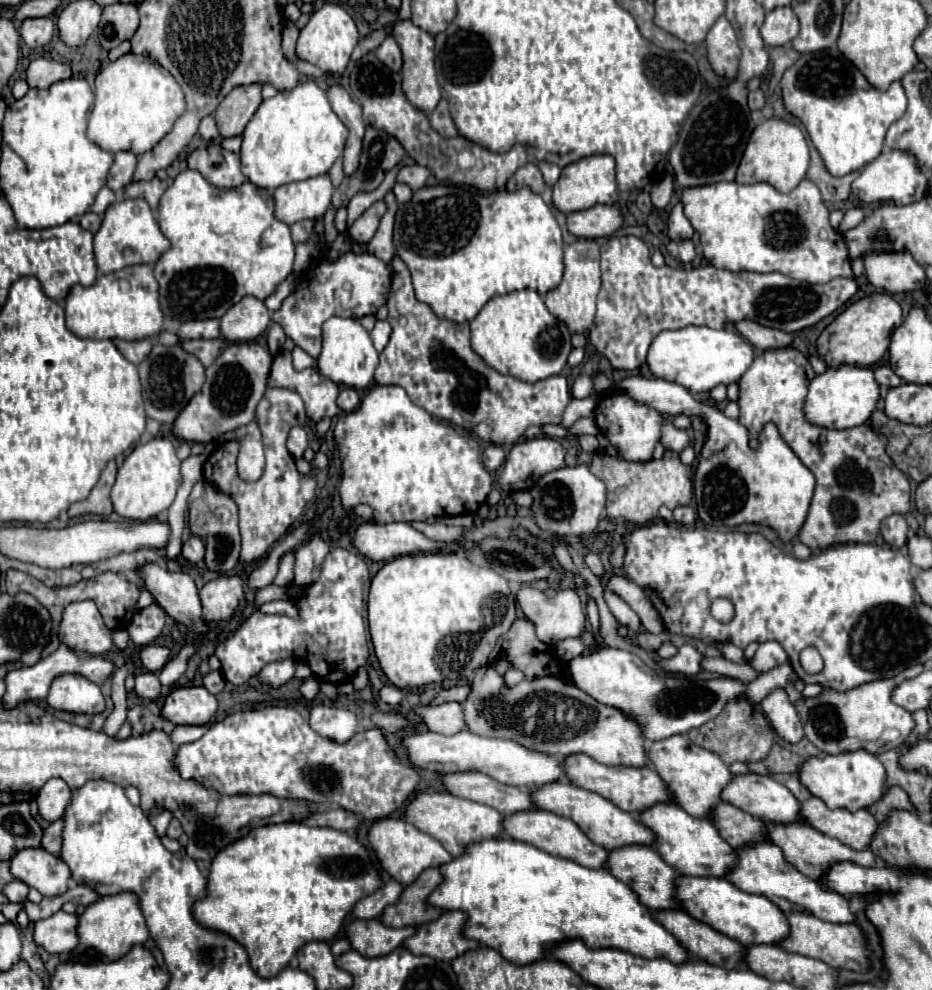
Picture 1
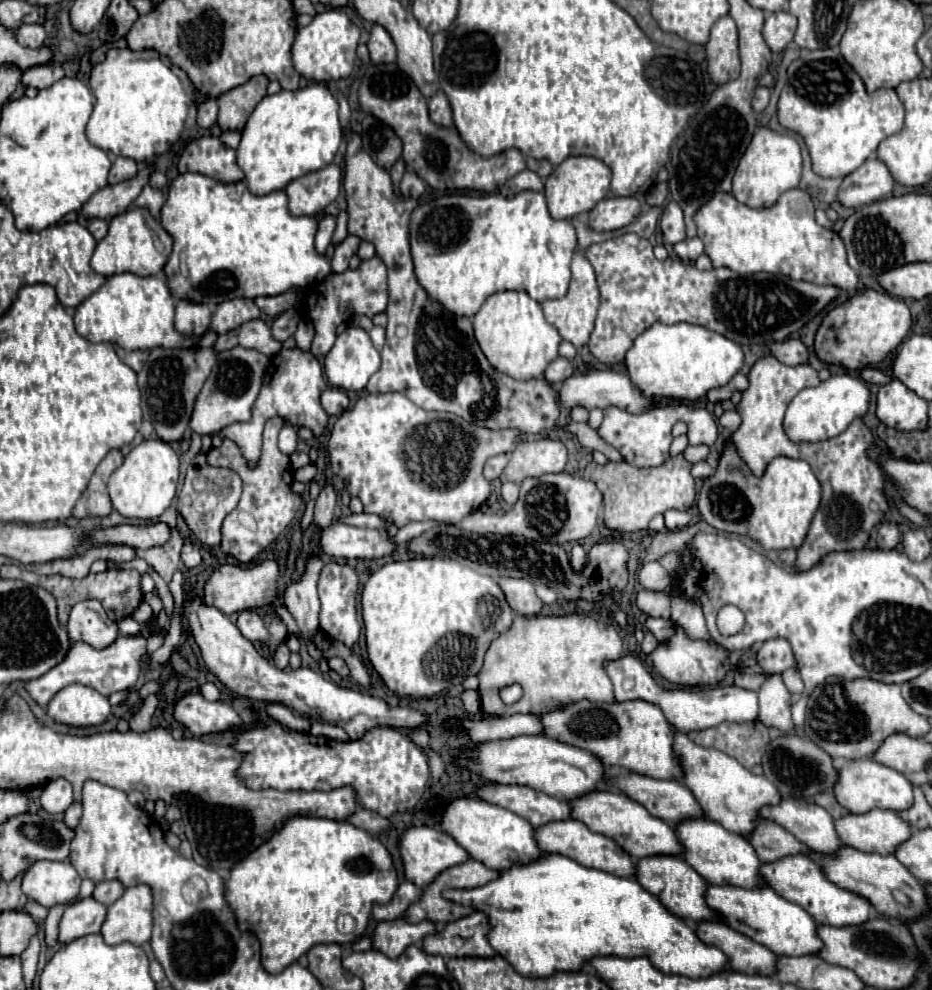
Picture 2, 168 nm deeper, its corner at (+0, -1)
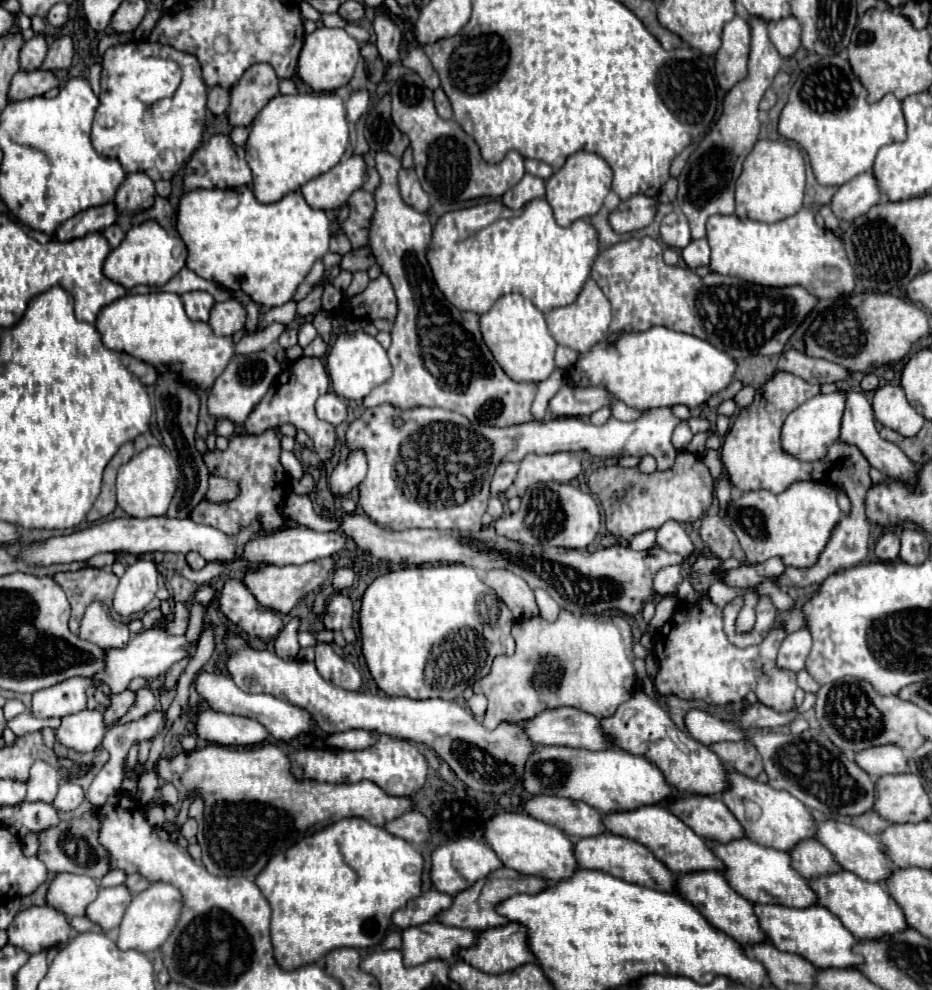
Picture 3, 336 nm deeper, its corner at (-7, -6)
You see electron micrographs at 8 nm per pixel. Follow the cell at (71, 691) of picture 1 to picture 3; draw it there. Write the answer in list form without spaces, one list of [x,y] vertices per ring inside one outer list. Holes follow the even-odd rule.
[[[80,710],[76,714],[64,716],[60,728],[56,730],[56,738],[66,748],[78,752],[94,750],[104,738],[104,712],[102,710]]]

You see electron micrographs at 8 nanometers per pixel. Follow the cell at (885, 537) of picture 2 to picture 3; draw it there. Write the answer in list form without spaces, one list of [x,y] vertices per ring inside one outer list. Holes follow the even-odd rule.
[[[886,532],[876,544],[876,556],[880,560],[894,560],[900,552],[900,538],[894,532]]]

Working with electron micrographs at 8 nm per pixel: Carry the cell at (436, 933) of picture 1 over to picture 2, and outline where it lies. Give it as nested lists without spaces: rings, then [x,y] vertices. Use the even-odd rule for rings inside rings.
[[[475,911],[473,915],[467,915],[459,921],[447,923],[445,929],[437,935],[429,935],[425,937],[425,951],[431,955],[443,955],[443,957],[495,957],[497,951],[489,945],[489,935],[491,931],[491,923],[489,917],[481,911]]]

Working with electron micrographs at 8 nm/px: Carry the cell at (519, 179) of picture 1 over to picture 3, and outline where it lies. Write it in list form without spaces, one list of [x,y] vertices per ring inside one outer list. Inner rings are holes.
[[[526,174],[512,190],[508,190],[504,196],[502,196],[502,202],[514,210],[522,208],[528,200],[532,198],[540,198],[544,196],[544,180],[538,178],[538,176],[530,176]]]

